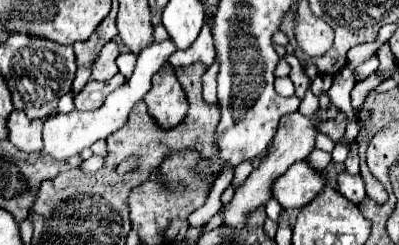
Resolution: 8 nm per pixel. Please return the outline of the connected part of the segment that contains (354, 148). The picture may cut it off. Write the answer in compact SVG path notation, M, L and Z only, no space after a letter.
M356 141L350 143L350 147L348 147L348 157L346 157L344 165L346 165L346 171L348 171L348 173L352 173L352 175L358 173L358 145L356 145Z

